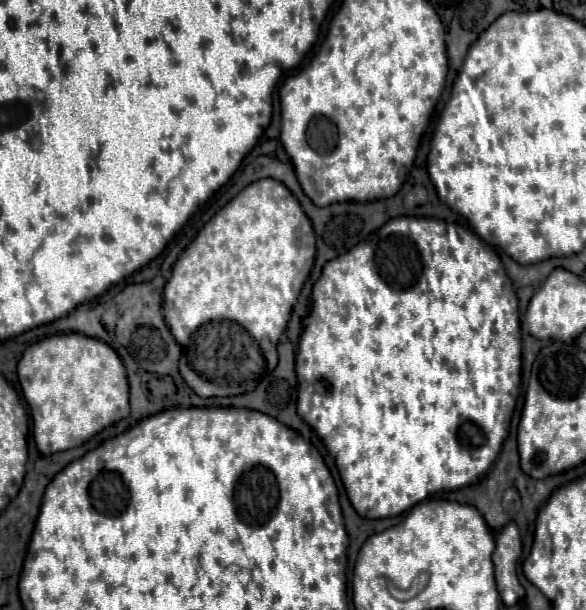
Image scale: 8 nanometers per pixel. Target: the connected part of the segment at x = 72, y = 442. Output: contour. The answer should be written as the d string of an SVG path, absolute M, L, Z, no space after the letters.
M81 333L51 335L27 347L17 367L19 367L19 383L33 417L33 437L37 449L43 455L53 455L59 451L79 447L81 443L89 441L89 437L101 433L105 427L129 415L129 385L125 367L117 357L117 353L99 339L91 339Z

